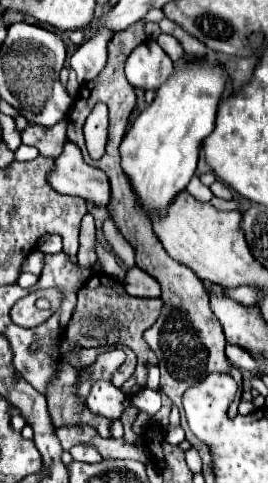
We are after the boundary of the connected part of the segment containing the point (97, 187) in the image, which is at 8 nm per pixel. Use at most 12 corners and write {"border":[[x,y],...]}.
{"border":[[65,143],[49,183],[55,191],[107,207],[109,179]]}

